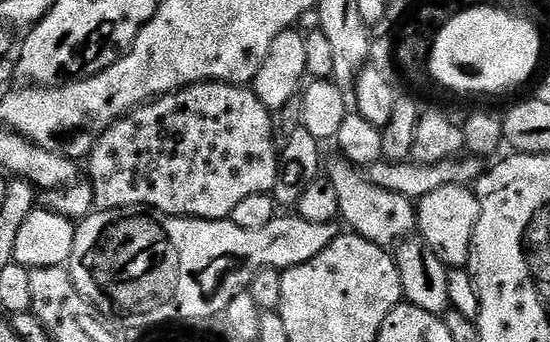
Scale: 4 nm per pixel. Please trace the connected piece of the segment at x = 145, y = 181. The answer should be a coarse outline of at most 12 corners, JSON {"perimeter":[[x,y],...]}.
{"perimeter":[[197,83],[90,150],[95,208],[229,219],[278,176],[249,86]]}

